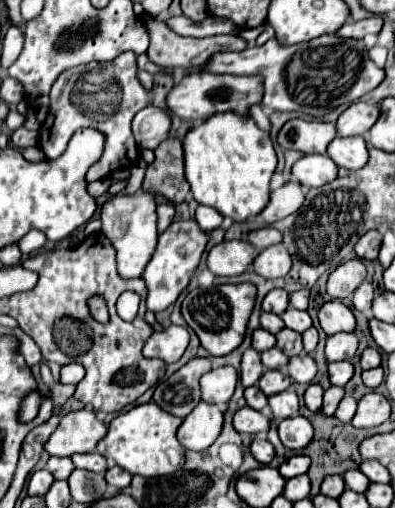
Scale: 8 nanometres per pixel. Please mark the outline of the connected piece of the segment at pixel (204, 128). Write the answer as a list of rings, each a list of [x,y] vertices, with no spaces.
[[[215,114],[187,132],[183,148],[185,176],[191,186],[191,194],[199,204],[215,208],[233,222],[245,222],[267,206],[271,194],[269,182],[277,168],[277,154],[271,136],[259,130],[251,118]]]

